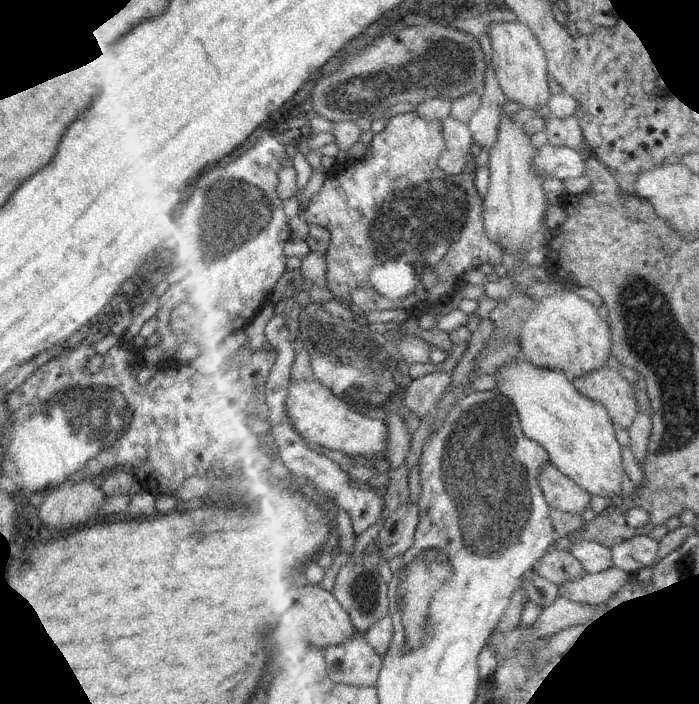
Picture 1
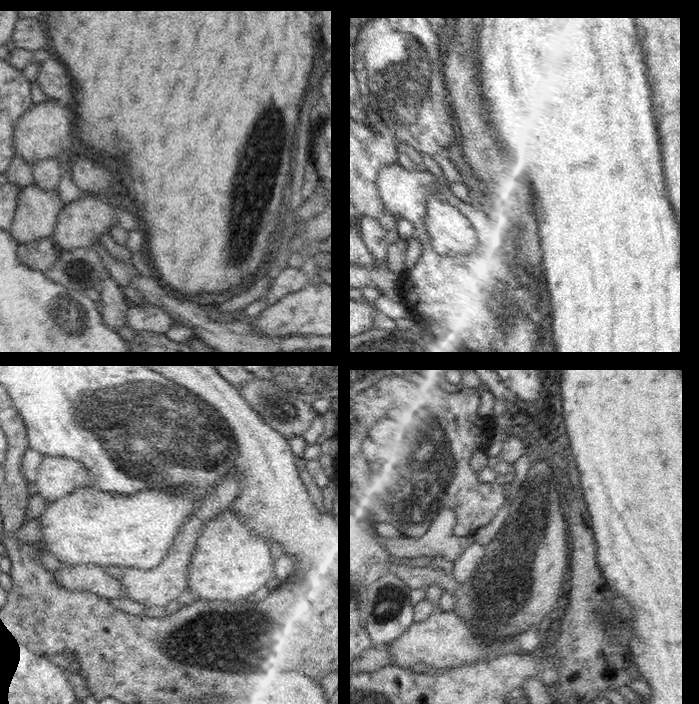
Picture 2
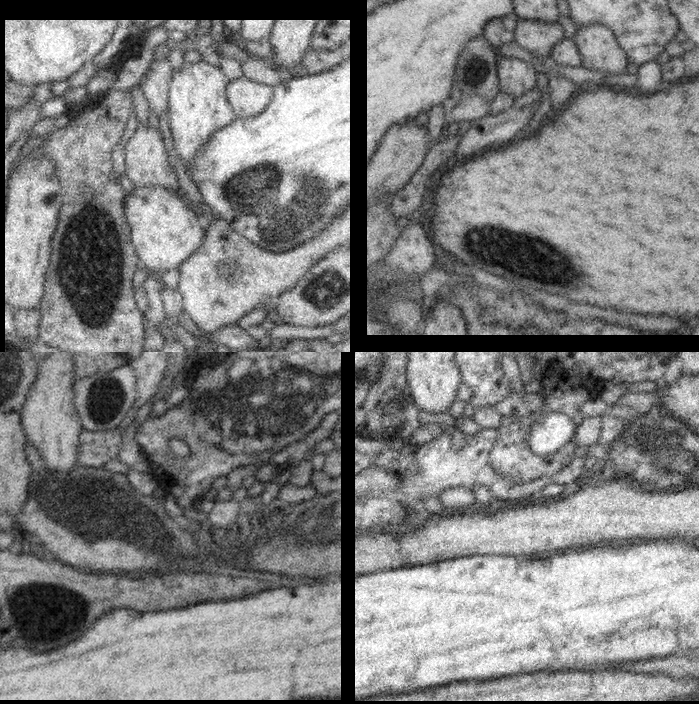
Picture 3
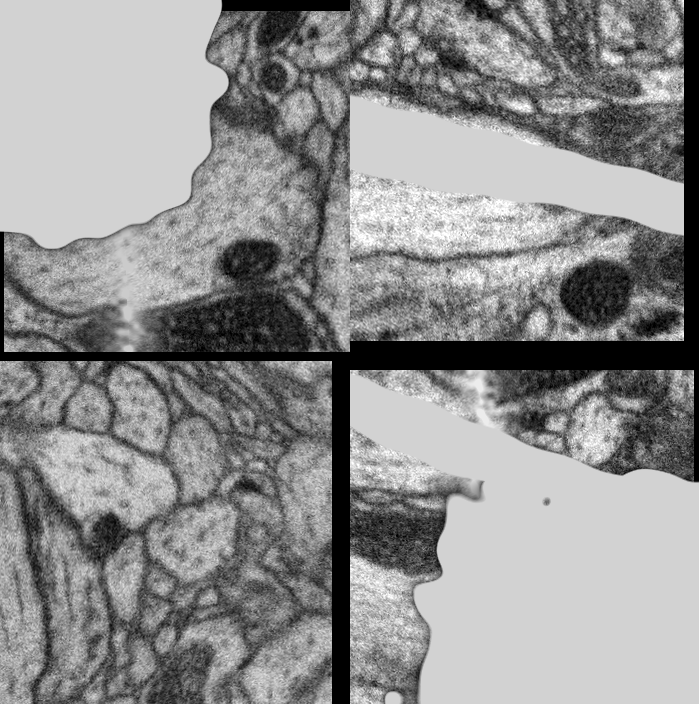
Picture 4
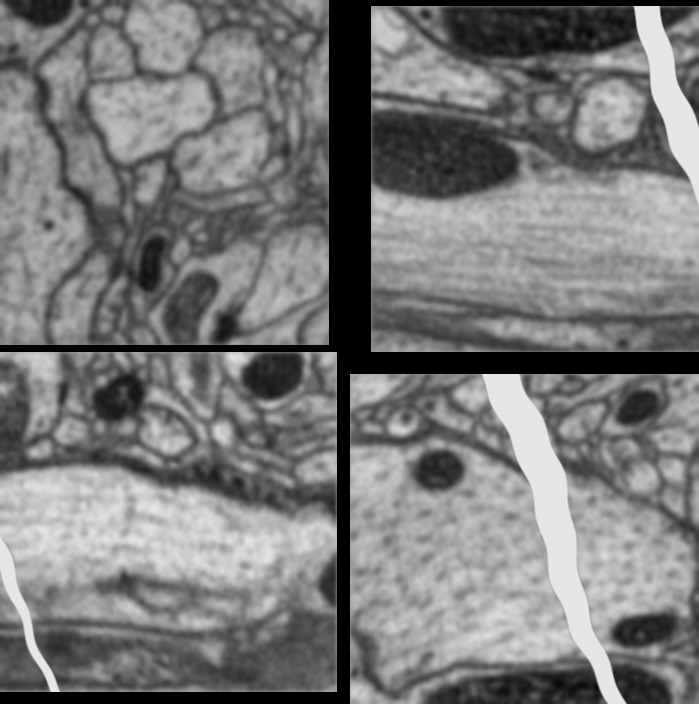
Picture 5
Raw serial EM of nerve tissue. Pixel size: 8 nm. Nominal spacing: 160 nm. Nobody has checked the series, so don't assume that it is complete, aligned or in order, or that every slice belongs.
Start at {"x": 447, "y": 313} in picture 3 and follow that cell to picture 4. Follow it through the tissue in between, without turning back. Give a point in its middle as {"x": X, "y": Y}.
{"x": 596, "y": 433}

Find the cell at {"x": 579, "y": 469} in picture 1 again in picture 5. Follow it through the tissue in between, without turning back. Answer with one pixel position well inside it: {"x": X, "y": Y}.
{"x": 163, "y": 29}

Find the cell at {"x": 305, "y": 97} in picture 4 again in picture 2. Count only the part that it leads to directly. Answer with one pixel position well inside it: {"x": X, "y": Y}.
{"x": 276, "y": 502}

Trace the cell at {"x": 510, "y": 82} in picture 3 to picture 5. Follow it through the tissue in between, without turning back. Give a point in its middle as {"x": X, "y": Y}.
{"x": 581, "y": 422}

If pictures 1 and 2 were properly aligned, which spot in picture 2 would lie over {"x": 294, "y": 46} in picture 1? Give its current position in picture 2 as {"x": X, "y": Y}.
{"x": 599, "y": 454}

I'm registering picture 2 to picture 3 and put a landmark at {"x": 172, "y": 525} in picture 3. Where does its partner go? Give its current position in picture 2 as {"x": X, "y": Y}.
{"x": 512, "y": 516}

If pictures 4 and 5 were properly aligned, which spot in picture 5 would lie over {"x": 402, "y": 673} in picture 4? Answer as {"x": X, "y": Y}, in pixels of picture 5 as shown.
{"x": 405, "y": 286}

